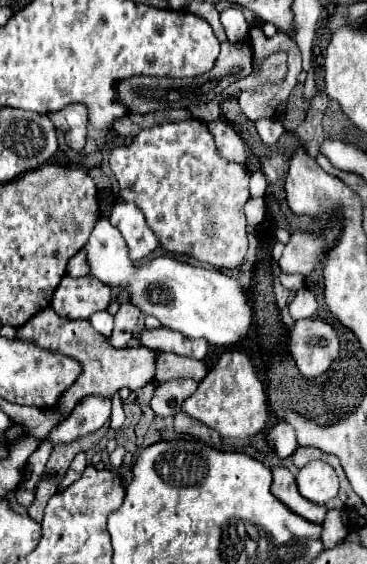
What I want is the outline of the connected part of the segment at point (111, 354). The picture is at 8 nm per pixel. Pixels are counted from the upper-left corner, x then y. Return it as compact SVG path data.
M51 307L39 311L35 317L31 317L23 327L17 329L17 339L31 339L41 343L47 349L65 353L69 357L81 359L83 373L79 379L69 387L69 391L63 395L63 403L57 405L59 411L69 413L83 397L97 395L97 397L113 397L119 389L129 387L131 391L145 387L155 379L155 359L157 351L147 347L125 347L125 349L113 349L107 339L97 333L89 321L81 319L67 319L57 315Z

